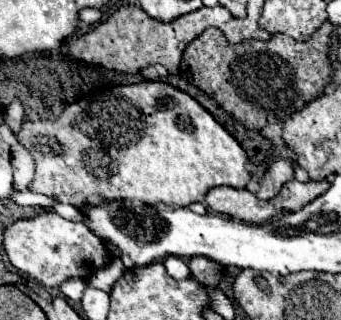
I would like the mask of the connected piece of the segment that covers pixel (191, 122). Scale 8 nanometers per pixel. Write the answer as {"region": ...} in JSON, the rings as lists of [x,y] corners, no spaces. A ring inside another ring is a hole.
{"region":[[[143,81],[137,85],[121,85],[121,87],[113,87],[93,99],[81,99],[77,103],[71,103],[65,107],[65,111],[61,113],[59,119],[55,121],[25,121],[17,141],[27,147],[31,151],[31,155],[35,157],[37,163],[37,171],[35,171],[35,179],[31,183],[31,191],[35,193],[43,193],[49,197],[59,197],[59,195],[81,195],[81,197],[89,197],[89,195],[101,195],[107,199],[137,199],[141,203],[147,205],[155,205],[155,203],[165,203],[165,205],[177,205],[177,207],[187,207],[193,201],[203,201],[207,191],[211,187],[219,187],[219,185],[229,185],[235,189],[245,189],[245,185],[249,183],[251,175],[247,171],[247,153],[243,151],[243,147],[211,117],[211,113],[207,109],[203,109],[193,97],[189,97],[187,93],[161,83],[161,81]]]}

